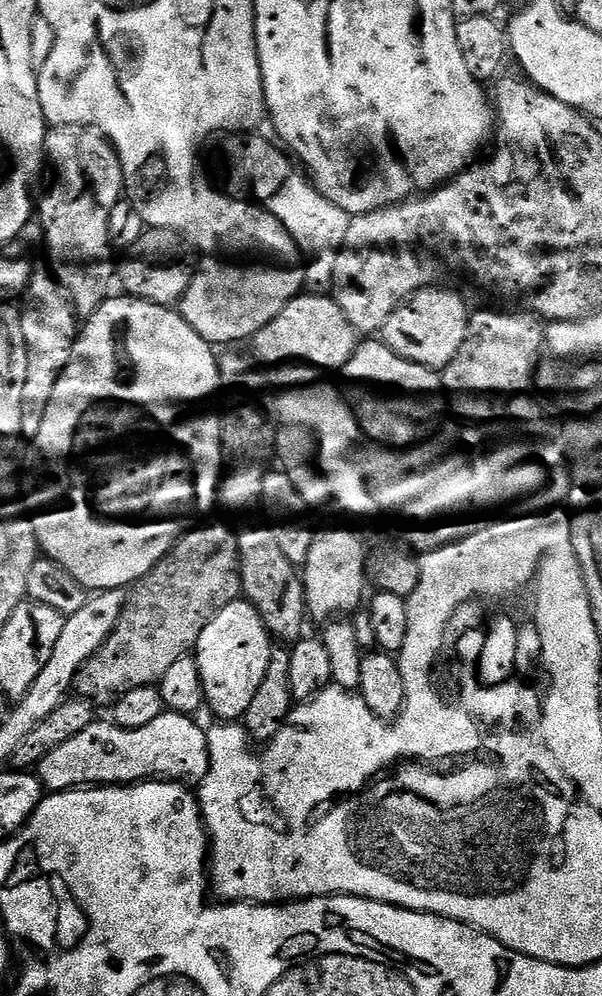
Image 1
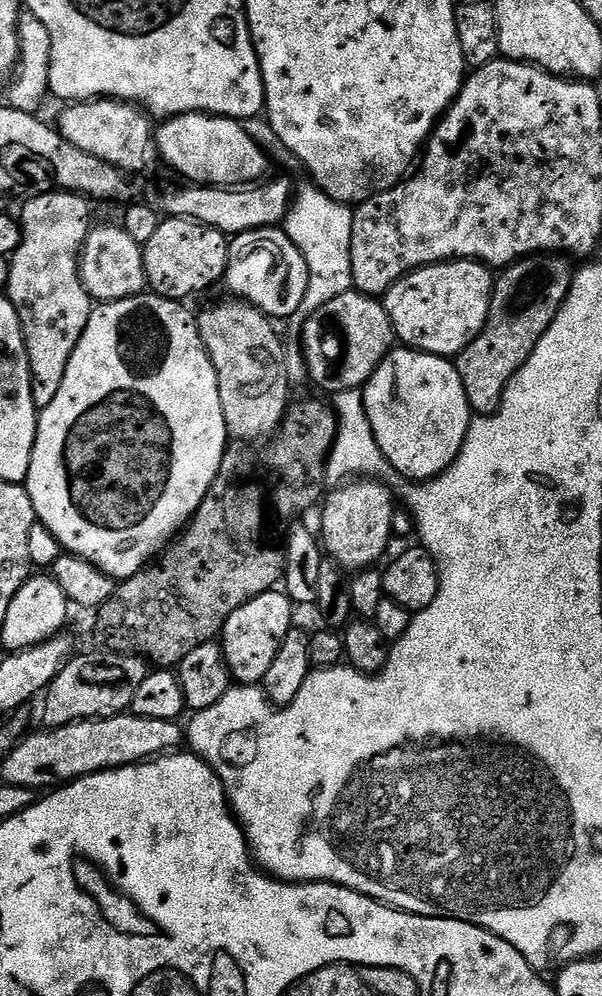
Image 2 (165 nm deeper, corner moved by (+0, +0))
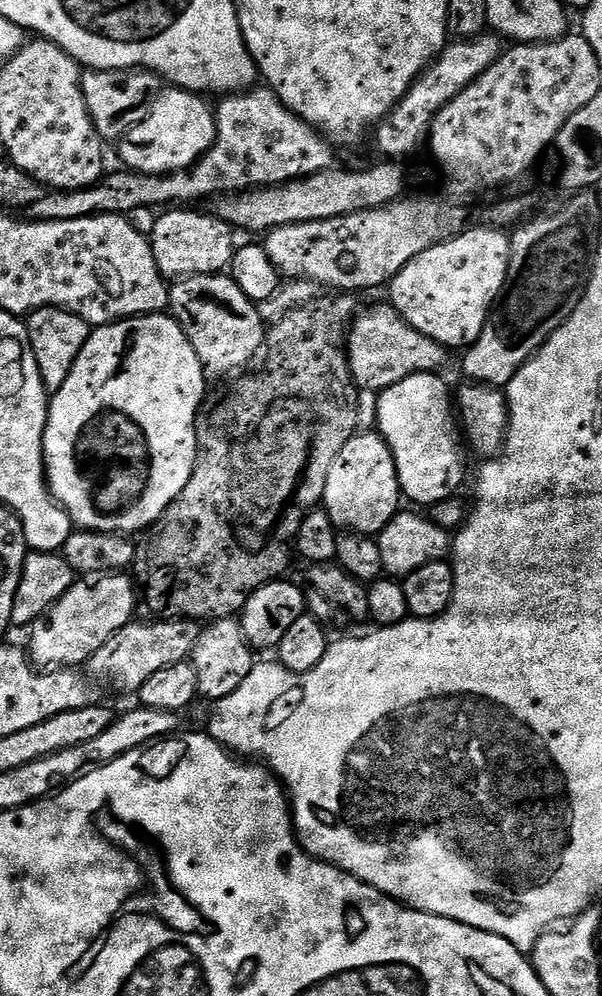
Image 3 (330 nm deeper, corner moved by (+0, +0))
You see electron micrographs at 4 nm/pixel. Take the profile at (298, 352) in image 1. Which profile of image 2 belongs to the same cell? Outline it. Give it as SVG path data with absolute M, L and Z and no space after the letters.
M351 290L331 299L326 305L309 317L302 327L304 360L307 364L307 379L317 384L324 392L335 394L363 389L374 370L388 357L394 347L396 332L386 314L383 303L375 296L364 296L361 292Z

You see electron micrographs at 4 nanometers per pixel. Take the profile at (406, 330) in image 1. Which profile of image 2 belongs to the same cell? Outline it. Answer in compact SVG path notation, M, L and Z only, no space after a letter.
M445 260L443 264L431 264L403 276L389 292L384 293L382 303L401 345L431 356L455 358L474 342L474 338L478 338L486 326L493 287L494 272L488 265L479 264L477 260Z

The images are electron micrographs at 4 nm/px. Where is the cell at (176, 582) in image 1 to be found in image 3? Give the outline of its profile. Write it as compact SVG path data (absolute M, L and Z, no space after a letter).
M321 294L316 300L290 310L280 322L267 329L266 355L263 357L264 372L258 373L257 376L241 375L239 377L241 380L225 396L220 396L217 400L208 398L201 404L200 415L196 421L196 441L200 447L200 455L196 458L194 474L186 484L186 490L178 494L178 498L165 510L160 521L143 537L145 540L139 541L136 549L134 580L142 593L143 607L145 604L153 612L151 614L153 617L161 620L197 622L227 620L243 612L246 602L259 588L266 586L272 580L281 579L287 573L284 571L292 564L296 539L302 522L324 499L326 478L330 474L330 466L334 466L334 458L338 458L342 446L346 446L346 442L350 442L350 438L357 435L361 427L359 424L362 392L356 387L352 377L346 351L348 330L358 312L356 299L357 297L352 294Z

